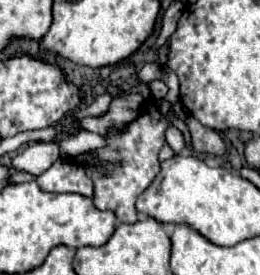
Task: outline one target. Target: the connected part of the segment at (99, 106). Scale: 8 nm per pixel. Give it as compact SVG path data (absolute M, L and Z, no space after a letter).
M107 93L100 95L87 108L78 109L74 113L73 117L75 119L81 120L81 119L83 119L84 117L87 117L87 116L103 115L105 112L108 111L109 105L110 105L112 100L113 100L113 98Z

